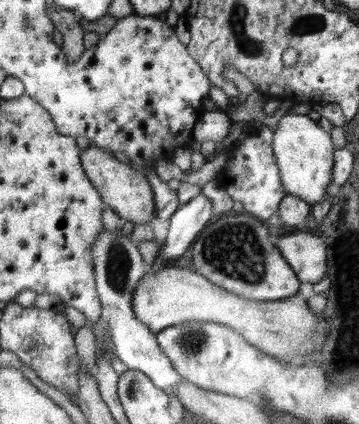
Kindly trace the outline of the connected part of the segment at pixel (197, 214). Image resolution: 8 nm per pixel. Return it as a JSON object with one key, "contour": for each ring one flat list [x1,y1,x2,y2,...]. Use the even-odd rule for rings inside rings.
{"contour":[[202,193,189,200,171,215,167,236,162,242,161,253,165,263,181,258,189,246,208,225,213,212,213,204]]}

